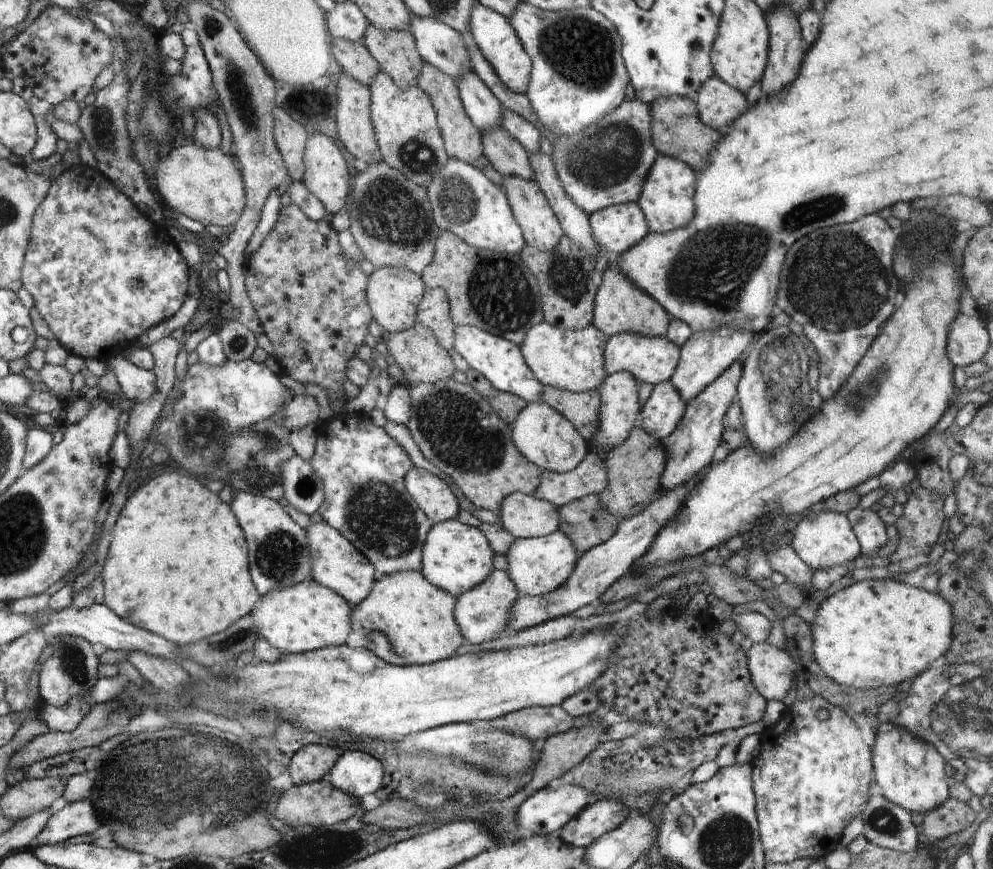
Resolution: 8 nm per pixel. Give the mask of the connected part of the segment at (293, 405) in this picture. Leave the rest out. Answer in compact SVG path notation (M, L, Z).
M294 395L282 412L282 418L277 422L284 422L284 428L290 431L300 430L306 424L316 423L320 414L318 402L311 395Z

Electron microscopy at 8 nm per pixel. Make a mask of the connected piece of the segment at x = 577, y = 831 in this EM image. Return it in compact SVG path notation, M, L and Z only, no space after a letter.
M598 800L571 818L556 835L570 846L586 848L603 834L616 830L628 818L628 814L630 810L624 800Z

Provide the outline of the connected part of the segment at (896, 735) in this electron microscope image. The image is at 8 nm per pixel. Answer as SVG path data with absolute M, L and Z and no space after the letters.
M895 723L893 725L892 730L876 730L872 747L874 782L882 788L886 800L902 806L910 813L925 814L942 806L949 798L952 782L944 770L946 761L934 746L924 742L922 738L916 738L906 728L896 726Z

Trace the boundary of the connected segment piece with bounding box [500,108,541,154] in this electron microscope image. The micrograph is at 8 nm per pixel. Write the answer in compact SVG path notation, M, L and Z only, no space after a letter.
M502 108L502 118L500 118L501 126L506 132L512 134L518 142L530 154L540 152L540 132L538 128L520 114L514 113L514 110L504 110Z

